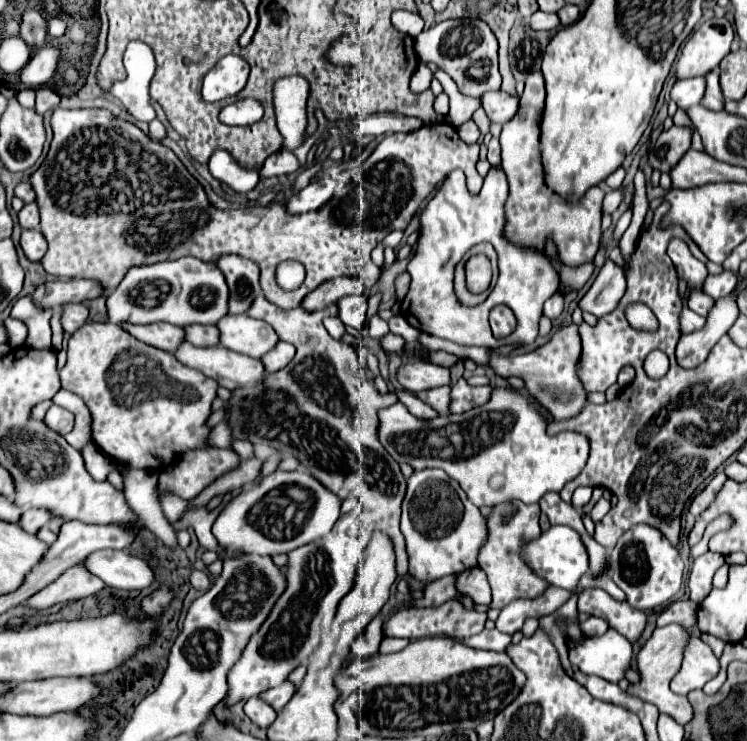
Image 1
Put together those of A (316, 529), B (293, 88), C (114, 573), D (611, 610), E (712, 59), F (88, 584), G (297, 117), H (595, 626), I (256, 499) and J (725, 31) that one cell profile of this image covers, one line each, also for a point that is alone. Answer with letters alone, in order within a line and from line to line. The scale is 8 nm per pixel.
A I
B G
C
D
E J
F
H

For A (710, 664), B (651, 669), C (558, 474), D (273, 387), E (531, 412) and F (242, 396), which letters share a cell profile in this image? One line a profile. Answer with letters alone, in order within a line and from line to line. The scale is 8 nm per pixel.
A
B
C E
D F

